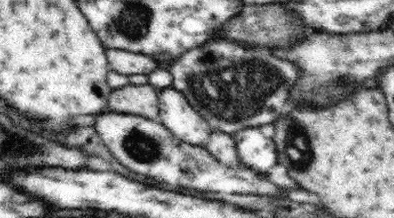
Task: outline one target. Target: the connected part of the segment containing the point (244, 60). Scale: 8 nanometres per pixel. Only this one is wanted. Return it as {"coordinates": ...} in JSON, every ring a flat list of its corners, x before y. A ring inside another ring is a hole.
{"coordinates":[[214,39,202,47,190,49,179,55,169,66,172,88,180,91,190,105,210,124,215,131,235,134,244,128,273,123,286,101,286,89,298,79,299,67,289,61,278,59,268,48,246,48,237,41]]}

